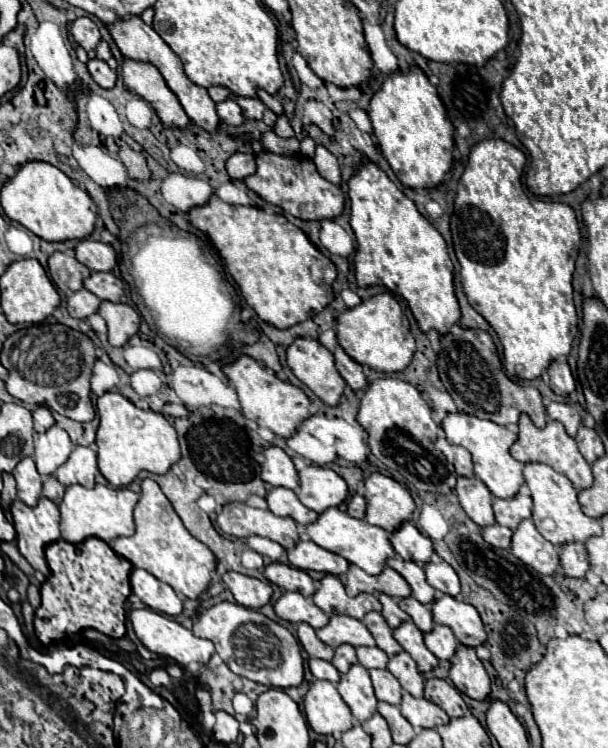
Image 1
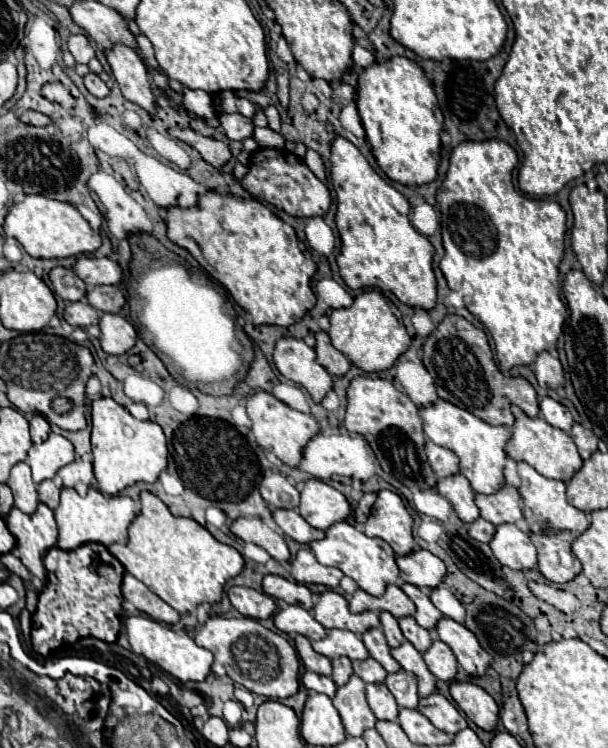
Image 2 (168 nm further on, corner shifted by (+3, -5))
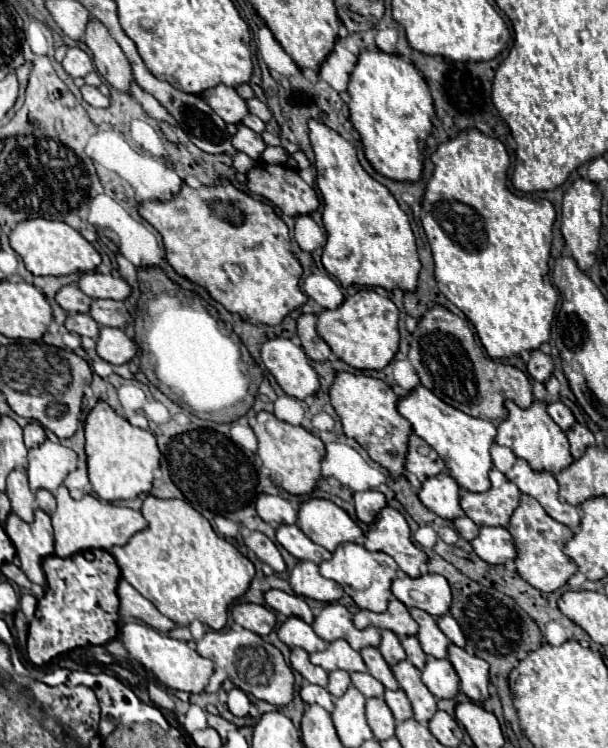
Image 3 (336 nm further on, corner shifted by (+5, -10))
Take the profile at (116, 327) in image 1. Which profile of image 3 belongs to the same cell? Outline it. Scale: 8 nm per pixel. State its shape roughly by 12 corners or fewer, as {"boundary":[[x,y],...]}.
{"boundary":[[100,328],[96,352],[112,364],[126,364],[138,346],[124,330]]}

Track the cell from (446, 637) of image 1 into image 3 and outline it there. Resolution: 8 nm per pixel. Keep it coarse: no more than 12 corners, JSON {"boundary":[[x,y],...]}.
{"boundary":[[428,658],[422,682],[436,698],[454,698],[460,678],[446,658]]}

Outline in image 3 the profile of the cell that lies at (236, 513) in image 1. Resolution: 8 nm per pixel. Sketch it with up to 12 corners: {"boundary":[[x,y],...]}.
{"boundary":[[262,532],[244,536],[244,544],[272,570],[286,564],[276,544]]}

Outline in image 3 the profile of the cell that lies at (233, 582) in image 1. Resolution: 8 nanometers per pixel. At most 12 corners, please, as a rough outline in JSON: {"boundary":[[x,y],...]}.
{"boundary":[[252,602],[234,604],[240,626],[260,634],[272,632],[276,616]]}

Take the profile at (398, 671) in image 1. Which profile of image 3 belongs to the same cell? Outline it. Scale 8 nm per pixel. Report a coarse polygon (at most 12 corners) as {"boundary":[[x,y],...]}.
{"boundary":[[402,688],[386,690],[384,700],[398,722],[412,718],[410,700]]}

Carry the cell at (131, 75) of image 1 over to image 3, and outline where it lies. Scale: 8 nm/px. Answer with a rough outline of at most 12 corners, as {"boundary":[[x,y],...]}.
{"boundary":[[92,18],[84,42],[94,66],[130,94],[132,66],[106,26]]}

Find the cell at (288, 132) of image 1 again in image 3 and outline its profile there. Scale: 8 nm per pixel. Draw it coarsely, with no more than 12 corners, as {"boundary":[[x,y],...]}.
{"boundary":[[258,98],[248,100],[248,108],[260,120],[268,122],[272,112]]}

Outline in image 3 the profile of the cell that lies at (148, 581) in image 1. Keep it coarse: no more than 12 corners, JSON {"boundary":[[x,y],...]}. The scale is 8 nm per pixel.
{"boundary":[[126,580],[118,584],[120,610],[164,634],[176,628]]}

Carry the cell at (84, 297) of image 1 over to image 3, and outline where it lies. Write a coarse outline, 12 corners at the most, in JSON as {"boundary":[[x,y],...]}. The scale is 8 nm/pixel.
{"boundary":[[68,314],[64,326],[80,336],[98,338],[100,326],[90,314]]}

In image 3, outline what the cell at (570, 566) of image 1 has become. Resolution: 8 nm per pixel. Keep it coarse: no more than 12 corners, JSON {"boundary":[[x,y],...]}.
{"boundary":[[520,496],[508,530],[518,574],[540,592],[576,572],[574,536],[534,498]]}

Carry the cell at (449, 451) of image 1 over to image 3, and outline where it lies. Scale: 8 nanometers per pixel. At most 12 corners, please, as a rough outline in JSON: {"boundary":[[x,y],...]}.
{"boundary":[[410,436],[406,470],[420,482],[444,472],[436,450]]}

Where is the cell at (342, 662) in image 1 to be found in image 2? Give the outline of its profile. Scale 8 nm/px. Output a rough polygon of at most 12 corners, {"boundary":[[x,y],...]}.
{"boundary":[[348,657],[332,661],[334,683],[346,685],[352,675],[352,663]]}

